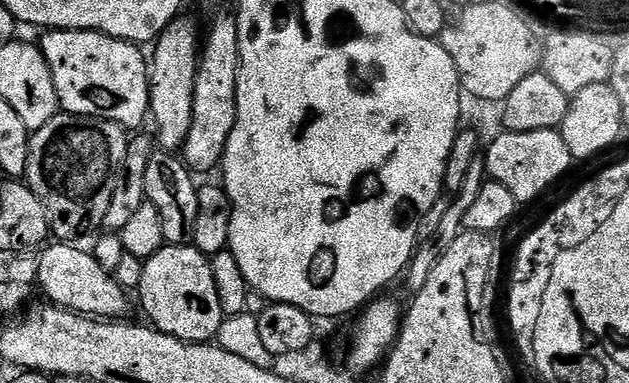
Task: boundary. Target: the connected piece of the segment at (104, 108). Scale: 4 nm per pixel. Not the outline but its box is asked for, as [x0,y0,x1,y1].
[38,31,150,129]

